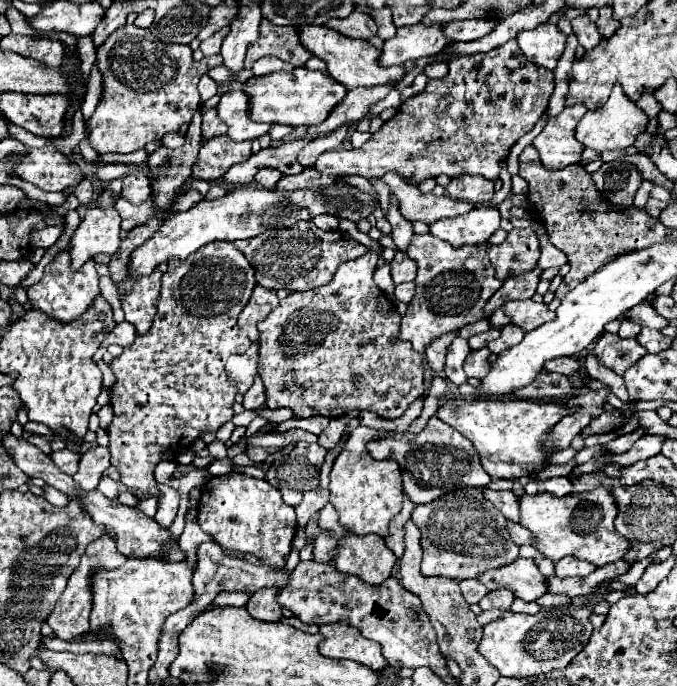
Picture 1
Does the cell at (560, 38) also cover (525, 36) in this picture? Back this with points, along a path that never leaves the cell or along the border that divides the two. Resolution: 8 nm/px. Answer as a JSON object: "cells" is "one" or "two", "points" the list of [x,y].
{"cells":"one","points":[[542,40]]}

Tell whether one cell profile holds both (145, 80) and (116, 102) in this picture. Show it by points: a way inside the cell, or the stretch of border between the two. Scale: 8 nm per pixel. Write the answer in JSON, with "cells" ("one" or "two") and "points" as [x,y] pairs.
{"cells":"one","points":[[131,95]]}

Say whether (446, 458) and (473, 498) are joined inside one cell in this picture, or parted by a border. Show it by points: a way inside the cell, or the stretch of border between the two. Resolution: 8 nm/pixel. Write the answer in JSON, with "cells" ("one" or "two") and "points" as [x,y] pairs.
{"cells":"two","points":[[415,505],[432,503],[434,499],[439,499],[440,497],[442,497],[442,495],[447,495],[448,493],[463,488],[485,488]]}

